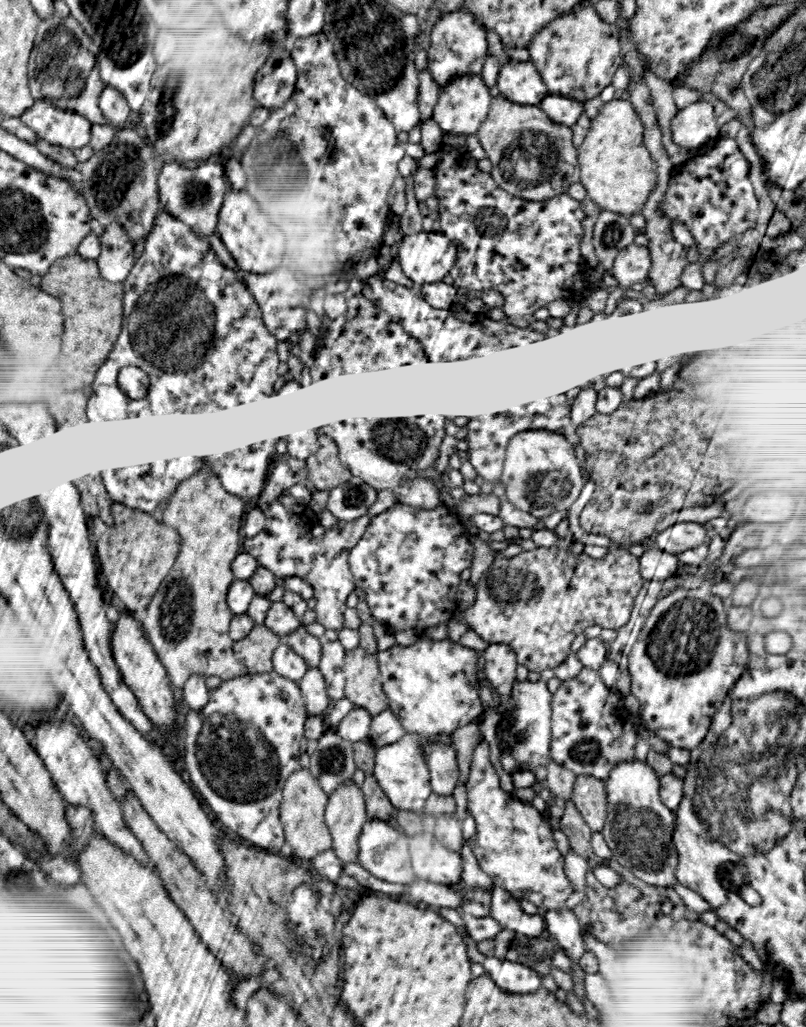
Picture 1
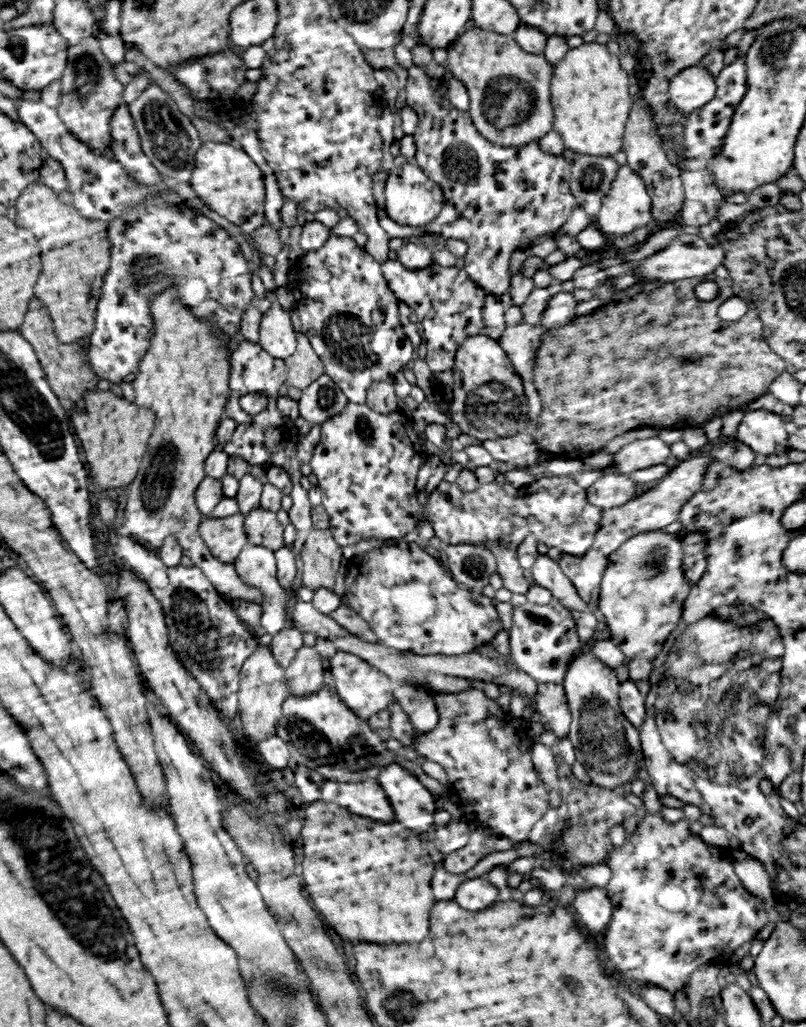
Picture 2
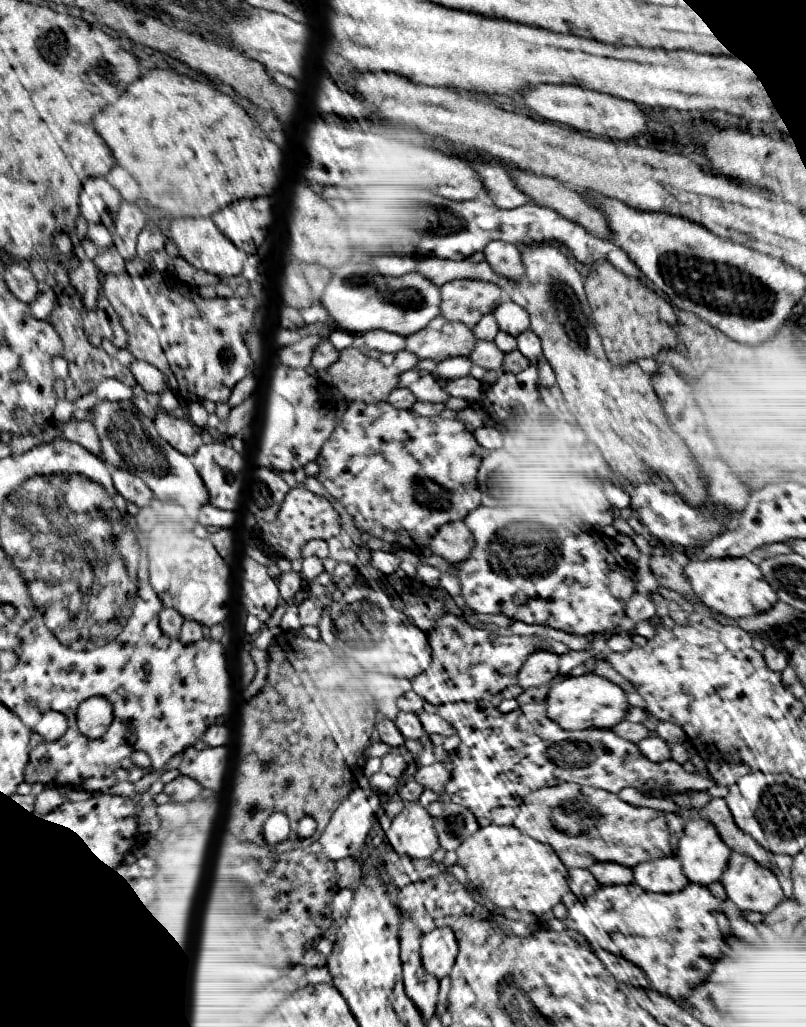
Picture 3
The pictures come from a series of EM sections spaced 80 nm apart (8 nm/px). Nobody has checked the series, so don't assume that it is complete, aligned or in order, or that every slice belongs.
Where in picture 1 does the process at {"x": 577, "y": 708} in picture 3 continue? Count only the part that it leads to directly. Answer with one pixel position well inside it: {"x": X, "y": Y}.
{"x": 426, "y": 257}

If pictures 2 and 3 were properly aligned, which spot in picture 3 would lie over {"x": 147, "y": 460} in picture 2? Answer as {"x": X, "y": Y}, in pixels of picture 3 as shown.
{"x": 585, "y": 307}

